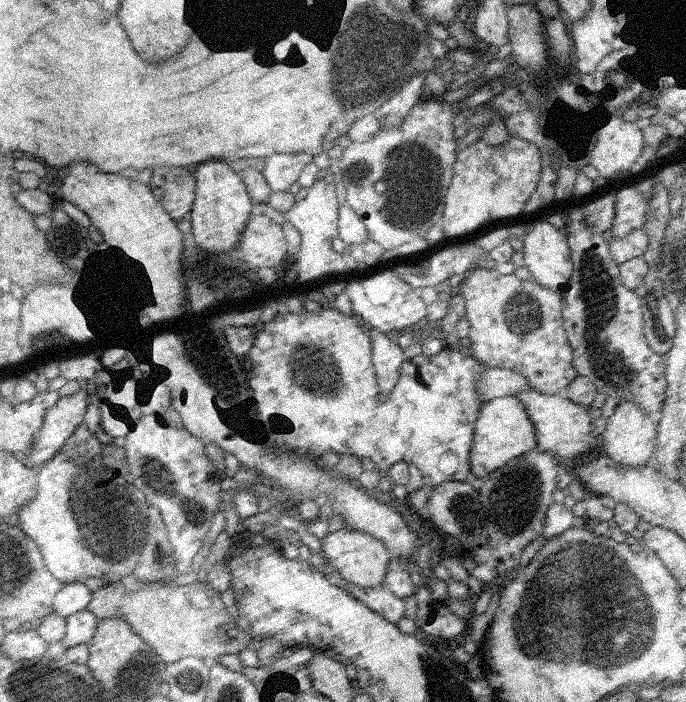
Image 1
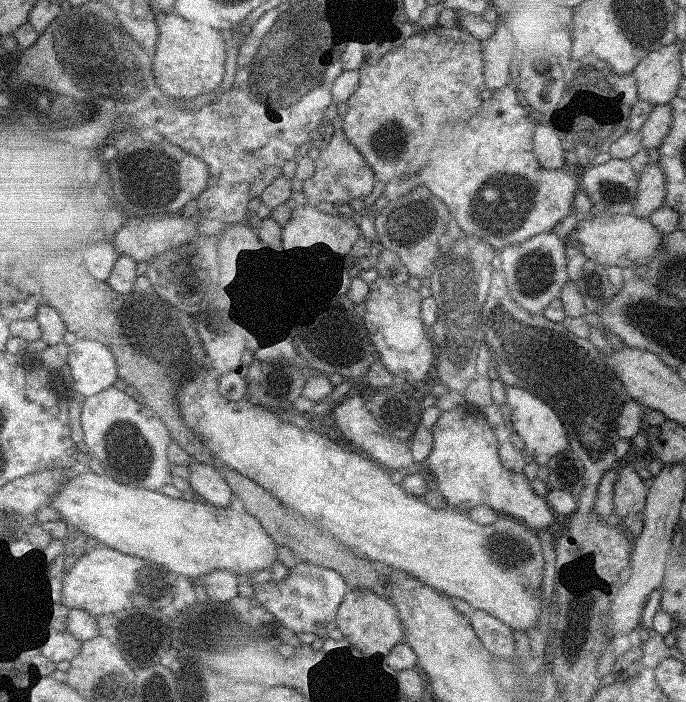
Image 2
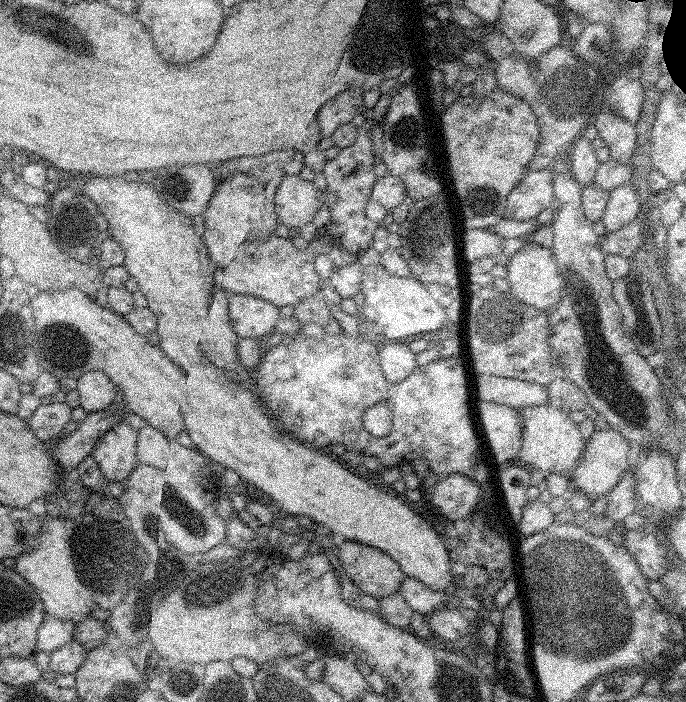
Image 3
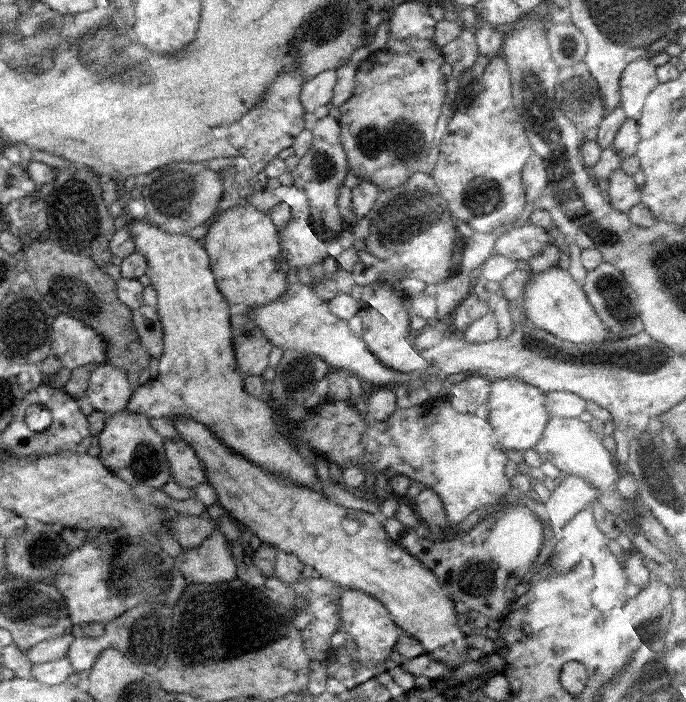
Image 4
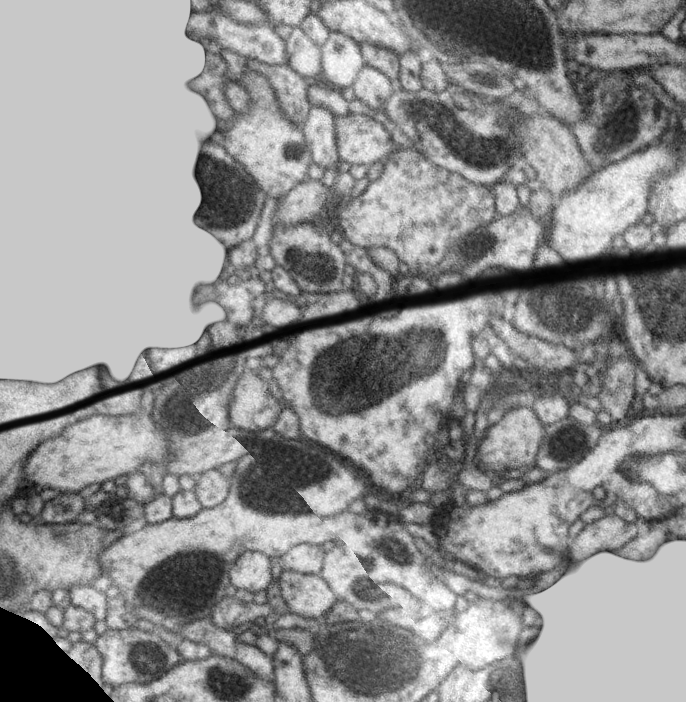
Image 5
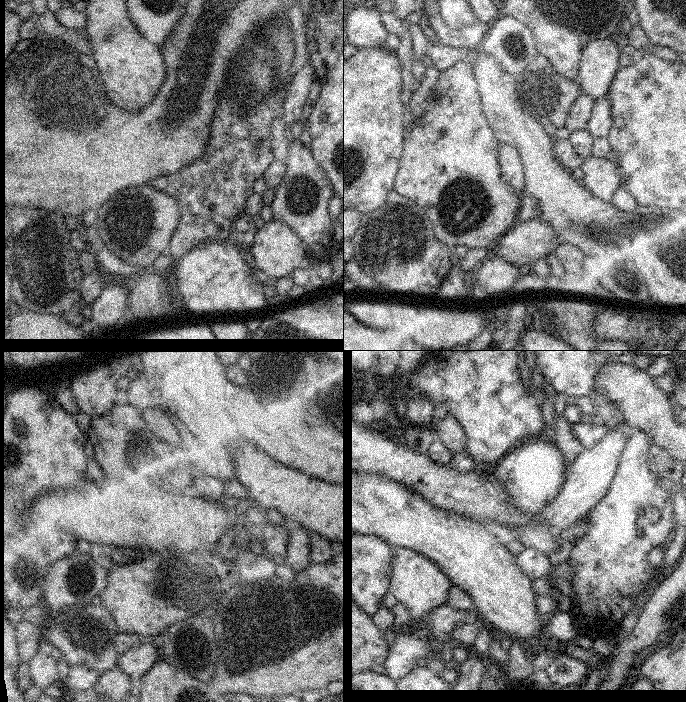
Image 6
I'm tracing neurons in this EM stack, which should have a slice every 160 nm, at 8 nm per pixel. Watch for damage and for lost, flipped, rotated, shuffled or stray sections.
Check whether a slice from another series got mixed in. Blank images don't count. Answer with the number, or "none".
none

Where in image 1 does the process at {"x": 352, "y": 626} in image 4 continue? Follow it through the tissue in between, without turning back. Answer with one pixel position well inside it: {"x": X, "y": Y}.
{"x": 363, "y": 562}

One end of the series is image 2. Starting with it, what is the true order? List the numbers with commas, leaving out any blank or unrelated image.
2, 6, 4, 3, 1, 5

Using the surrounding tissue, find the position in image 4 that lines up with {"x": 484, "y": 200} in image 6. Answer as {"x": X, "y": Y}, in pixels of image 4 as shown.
{"x": 505, "y": 192}

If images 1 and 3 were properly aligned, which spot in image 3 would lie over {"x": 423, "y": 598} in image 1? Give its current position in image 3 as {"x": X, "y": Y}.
{"x": 432, "y": 596}

